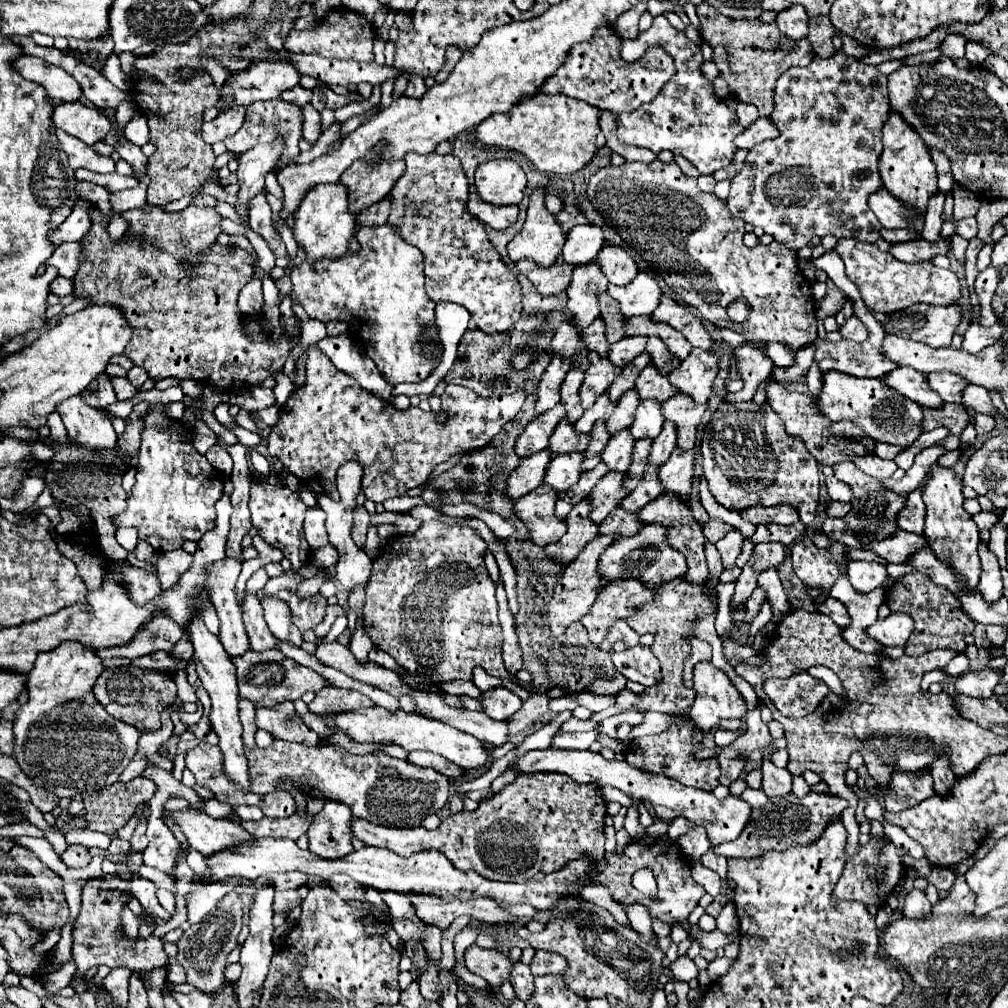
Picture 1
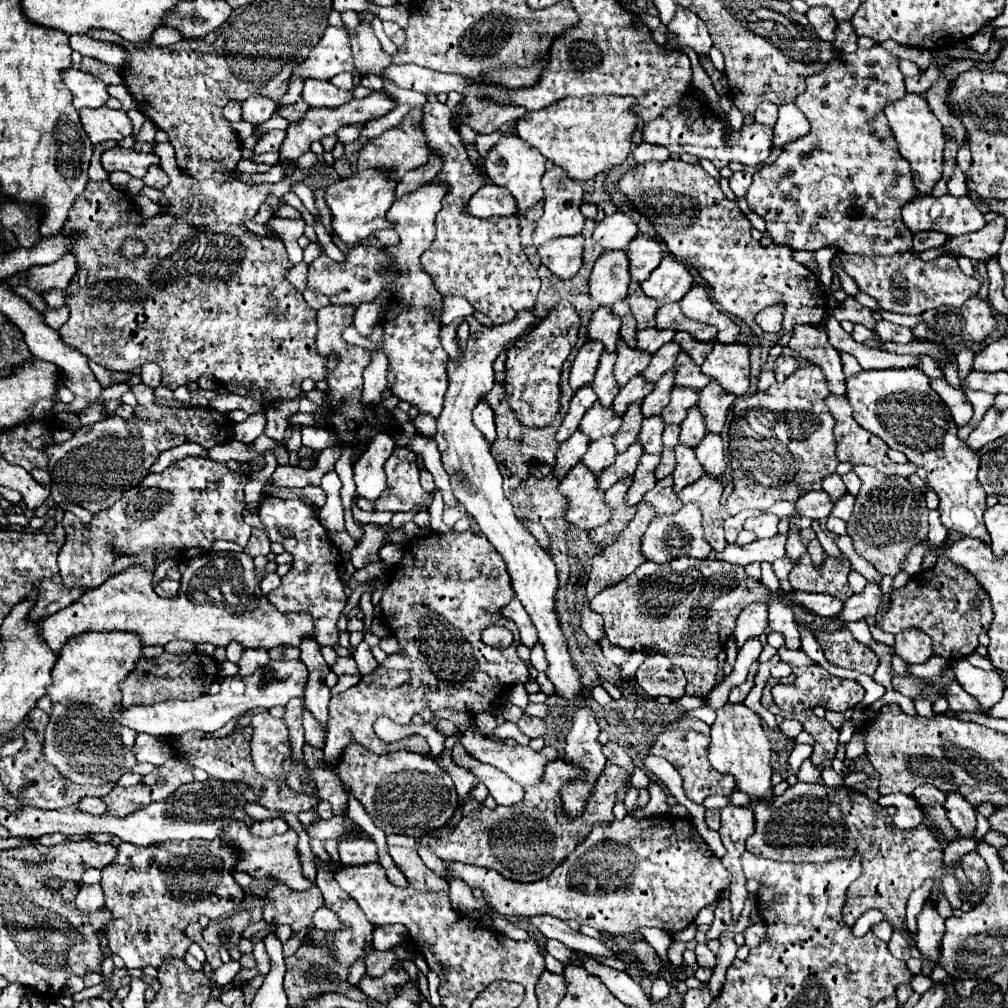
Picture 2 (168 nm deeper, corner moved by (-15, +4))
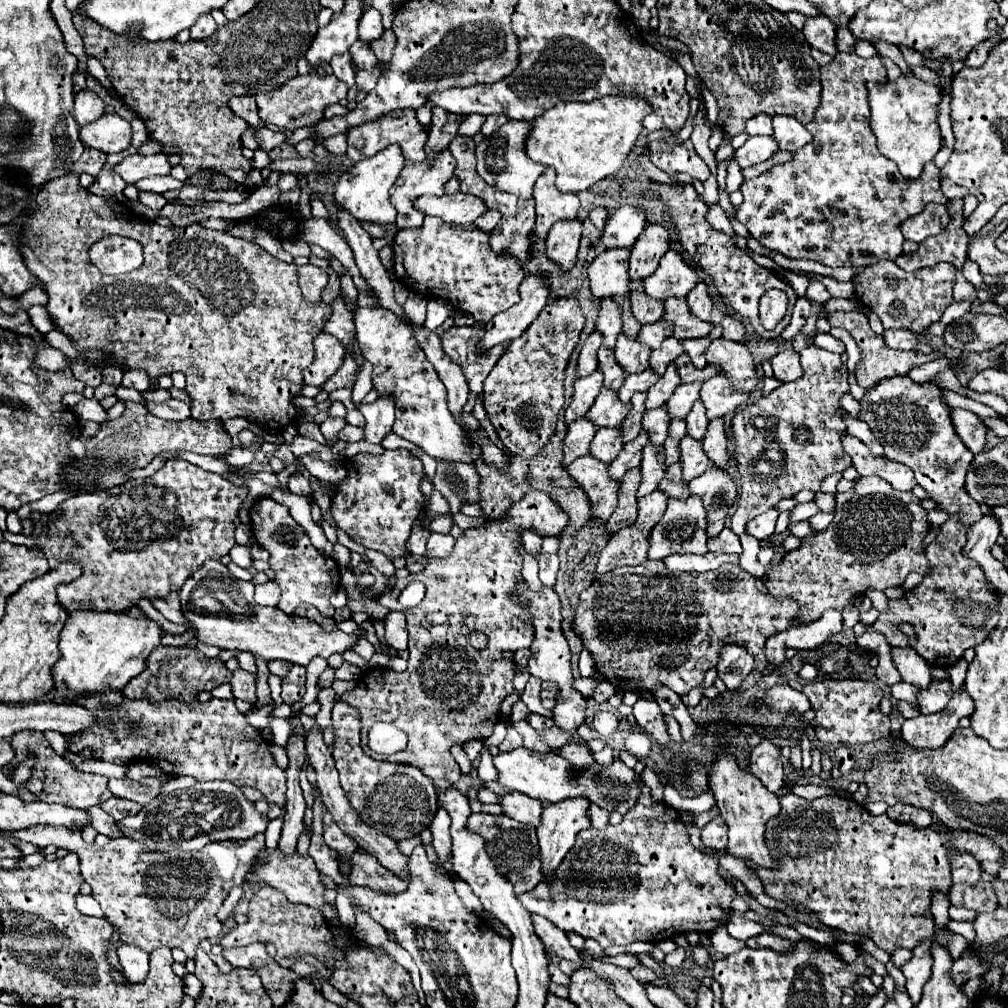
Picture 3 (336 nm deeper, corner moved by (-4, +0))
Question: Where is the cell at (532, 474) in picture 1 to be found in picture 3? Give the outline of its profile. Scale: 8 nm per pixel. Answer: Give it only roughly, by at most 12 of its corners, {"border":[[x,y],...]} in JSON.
{"border":[[587,418],[569,424],[565,466],[589,452],[597,426]]}

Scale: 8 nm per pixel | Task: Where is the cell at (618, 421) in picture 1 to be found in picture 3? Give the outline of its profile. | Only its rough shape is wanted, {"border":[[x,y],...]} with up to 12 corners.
{"border":[[675,364],[647,392],[647,408],[669,400],[681,384]]}

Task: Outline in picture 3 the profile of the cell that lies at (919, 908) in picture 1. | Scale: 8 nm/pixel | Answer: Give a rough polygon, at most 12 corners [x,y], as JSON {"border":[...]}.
{"border":[[931,938],[913,950],[901,966],[913,1004],[931,976]]}

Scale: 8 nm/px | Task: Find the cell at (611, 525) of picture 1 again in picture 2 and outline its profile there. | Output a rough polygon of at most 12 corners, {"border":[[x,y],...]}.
{"border":[[672,476],[644,494],[658,516],[682,506],[672,490]]}

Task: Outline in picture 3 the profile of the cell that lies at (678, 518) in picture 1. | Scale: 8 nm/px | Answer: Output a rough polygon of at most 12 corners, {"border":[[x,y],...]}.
{"border":[[711,466],[689,482],[691,496],[703,498],[709,538],[725,528],[737,484]]}

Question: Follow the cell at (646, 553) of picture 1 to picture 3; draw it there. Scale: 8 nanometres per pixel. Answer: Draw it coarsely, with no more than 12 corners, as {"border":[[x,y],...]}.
{"border":[[699,496],[671,498],[649,536],[649,560],[707,554]]}

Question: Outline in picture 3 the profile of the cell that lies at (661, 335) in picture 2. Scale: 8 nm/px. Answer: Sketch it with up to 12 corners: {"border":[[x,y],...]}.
{"border":[[667,320],[645,324],[639,342],[659,348],[673,334]]}

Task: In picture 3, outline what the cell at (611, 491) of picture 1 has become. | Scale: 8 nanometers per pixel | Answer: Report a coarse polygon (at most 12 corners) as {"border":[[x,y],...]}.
{"border":[[655,444],[643,448],[637,496],[657,490],[665,478],[665,452]]}

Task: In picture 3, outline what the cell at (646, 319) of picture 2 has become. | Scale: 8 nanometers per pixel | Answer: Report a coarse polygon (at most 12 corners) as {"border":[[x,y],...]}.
{"border":[[643,280],[631,282],[631,310],[641,324],[663,318],[665,302],[645,294]]}

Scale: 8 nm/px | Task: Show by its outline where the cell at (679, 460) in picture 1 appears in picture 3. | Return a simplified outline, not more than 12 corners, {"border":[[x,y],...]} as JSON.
{"border":[[725,420],[707,428],[703,450],[715,466],[729,468]]}

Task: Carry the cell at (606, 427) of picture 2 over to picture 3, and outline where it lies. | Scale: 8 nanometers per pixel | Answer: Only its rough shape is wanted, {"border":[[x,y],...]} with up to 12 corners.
{"border":[[601,388],[587,418],[597,426],[617,428],[629,412],[617,392]]}

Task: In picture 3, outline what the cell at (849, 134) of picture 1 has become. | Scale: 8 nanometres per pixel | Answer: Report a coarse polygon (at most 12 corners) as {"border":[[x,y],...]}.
{"border":[[879,56],[821,66],[813,142],[741,184],[765,248],[831,268],[895,260],[945,204],[877,150]]}

